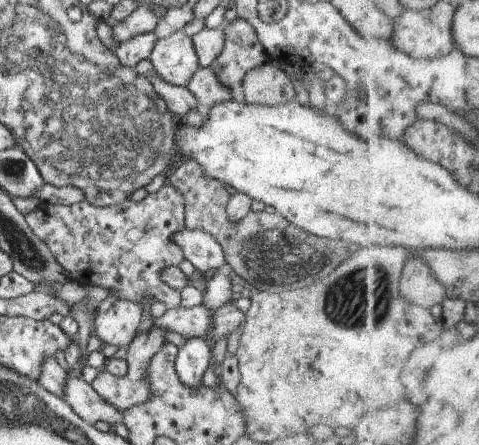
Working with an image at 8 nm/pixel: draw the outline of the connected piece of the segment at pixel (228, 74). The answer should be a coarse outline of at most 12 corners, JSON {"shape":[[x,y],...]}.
{"shape":[[236,18],[207,68],[239,99],[243,76],[269,59]]}

